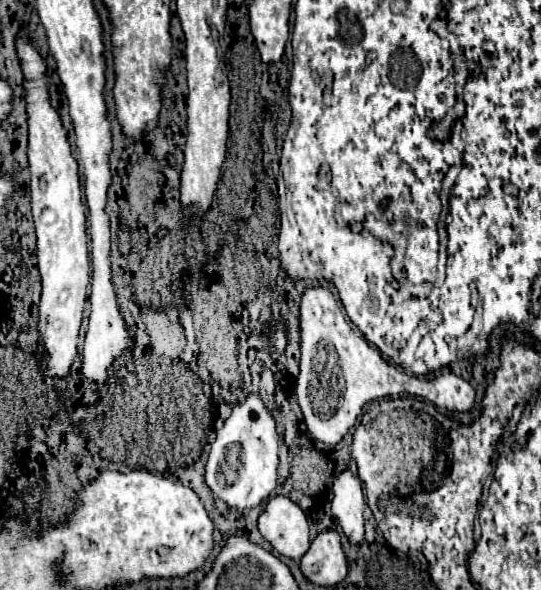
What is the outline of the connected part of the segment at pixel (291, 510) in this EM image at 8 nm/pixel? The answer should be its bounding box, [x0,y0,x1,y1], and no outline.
[259,495,309,559]

